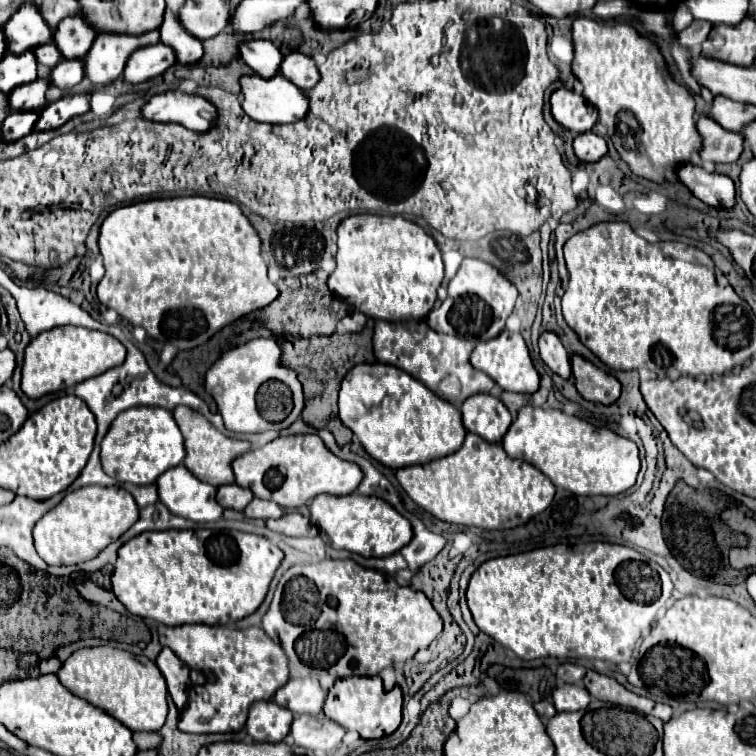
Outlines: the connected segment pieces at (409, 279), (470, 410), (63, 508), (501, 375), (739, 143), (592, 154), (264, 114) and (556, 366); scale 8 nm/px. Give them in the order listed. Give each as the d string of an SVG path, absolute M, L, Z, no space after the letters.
M357 214L345 218L337 228L337 270L329 276L329 288L355 310L363 312L373 320L425 320L431 312L437 290L443 282L443 260L435 240L425 234L421 226L409 222L401 216L375 216L375 214Z
M475 394L467 398L461 406L463 426L467 432L475 432L487 442L501 442L509 424L511 416L503 402L491 394Z
M83 486L65 496L51 512L47 512L33 530L39 556L51 566L81 564L95 558L103 548L125 534L139 518L137 504L129 492L119 486Z
M503 330L497 338L487 340L487 342L479 342L475 352L471 354L471 364L473 364L473 368L491 376L503 390L521 392L521 394L535 394L539 388L539 372L535 370L529 350L527 350L527 344L519 332Z
M701 116L697 120L697 130L703 136L701 160L711 160L715 164L735 162L743 152L743 134L721 128L713 118Z
M593 132L579 134L573 142L573 148L575 148L575 154L581 162L597 162L607 154L605 140Z
M257 74L241 76L239 84L241 84L241 106L243 106L245 114L249 118L253 118L255 122L289 124L289 122L301 120L307 114L307 108L309 108L307 96L281 74L275 74L271 80L263 80Z
M543 332L539 338L539 350L543 362L561 378L571 378L571 356L553 332Z

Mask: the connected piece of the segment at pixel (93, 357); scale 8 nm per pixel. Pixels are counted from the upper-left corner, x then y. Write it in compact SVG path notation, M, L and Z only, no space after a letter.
M59 326L53 330L41 332L25 348L21 390L29 398L41 398L51 390L69 390L87 378L99 376L105 370L123 364L123 360L125 360L125 346L117 338L97 330Z

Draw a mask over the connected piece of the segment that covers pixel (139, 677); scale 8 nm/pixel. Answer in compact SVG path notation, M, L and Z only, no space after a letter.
M95 646L73 652L57 672L61 684L75 696L105 710L131 732L155 732L167 718L167 684L153 660L133 656L111 646Z

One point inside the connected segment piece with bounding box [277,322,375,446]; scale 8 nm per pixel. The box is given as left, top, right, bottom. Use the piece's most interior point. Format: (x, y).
(321, 362)

